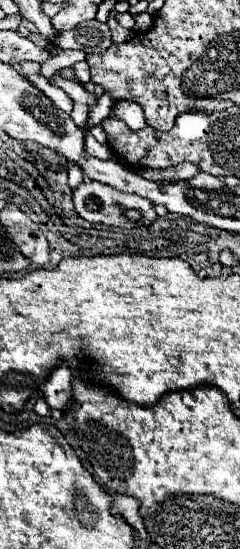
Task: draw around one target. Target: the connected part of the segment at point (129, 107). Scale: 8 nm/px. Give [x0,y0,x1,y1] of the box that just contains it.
[109,100,147,130]

